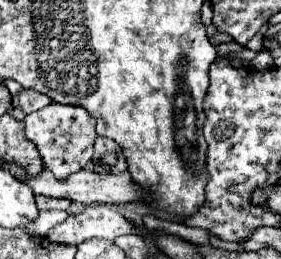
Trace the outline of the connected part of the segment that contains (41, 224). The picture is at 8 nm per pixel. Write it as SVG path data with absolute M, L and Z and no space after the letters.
M42 211L40 217L38 217L36 221L32 221L32 223L28 223L26 229L30 231L30 235L46 235L48 229L56 227L56 225L62 223L66 217L68 217L66 211Z

